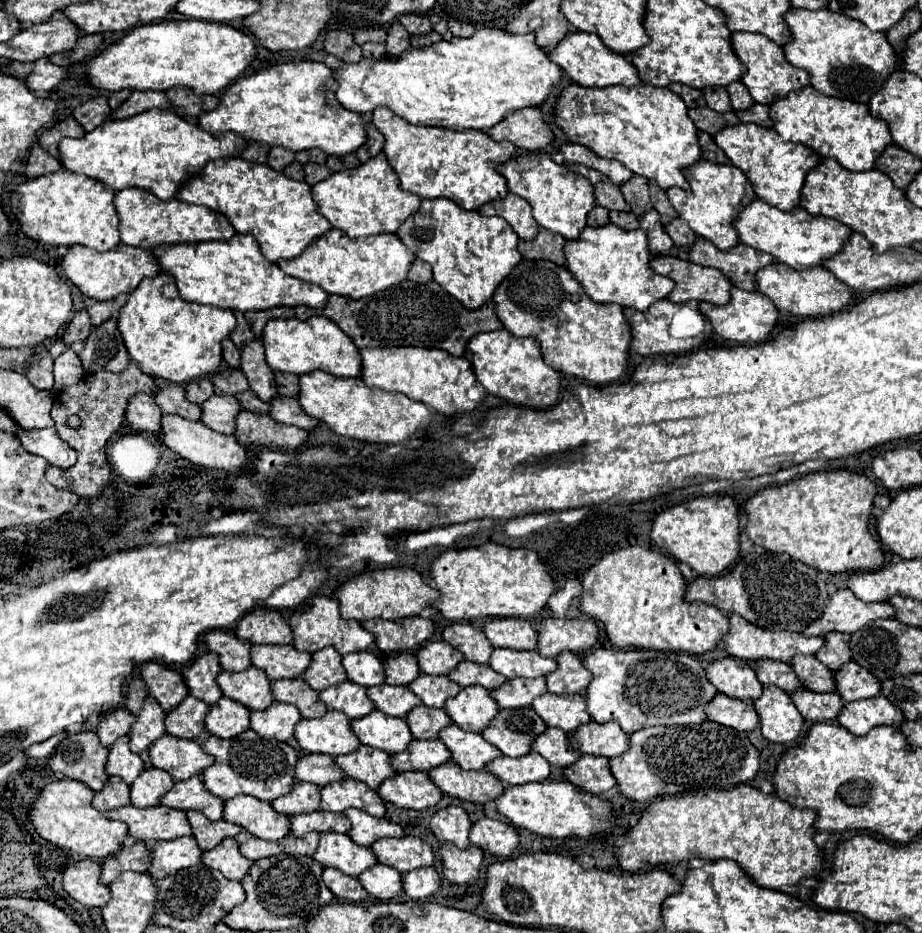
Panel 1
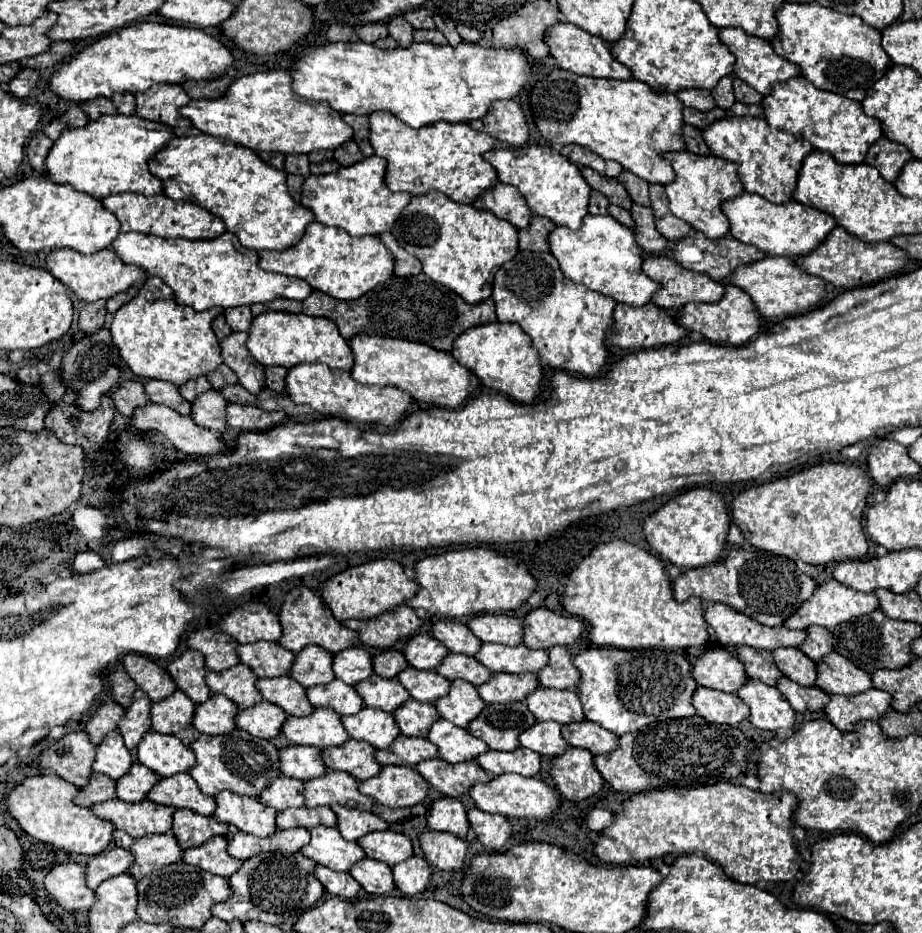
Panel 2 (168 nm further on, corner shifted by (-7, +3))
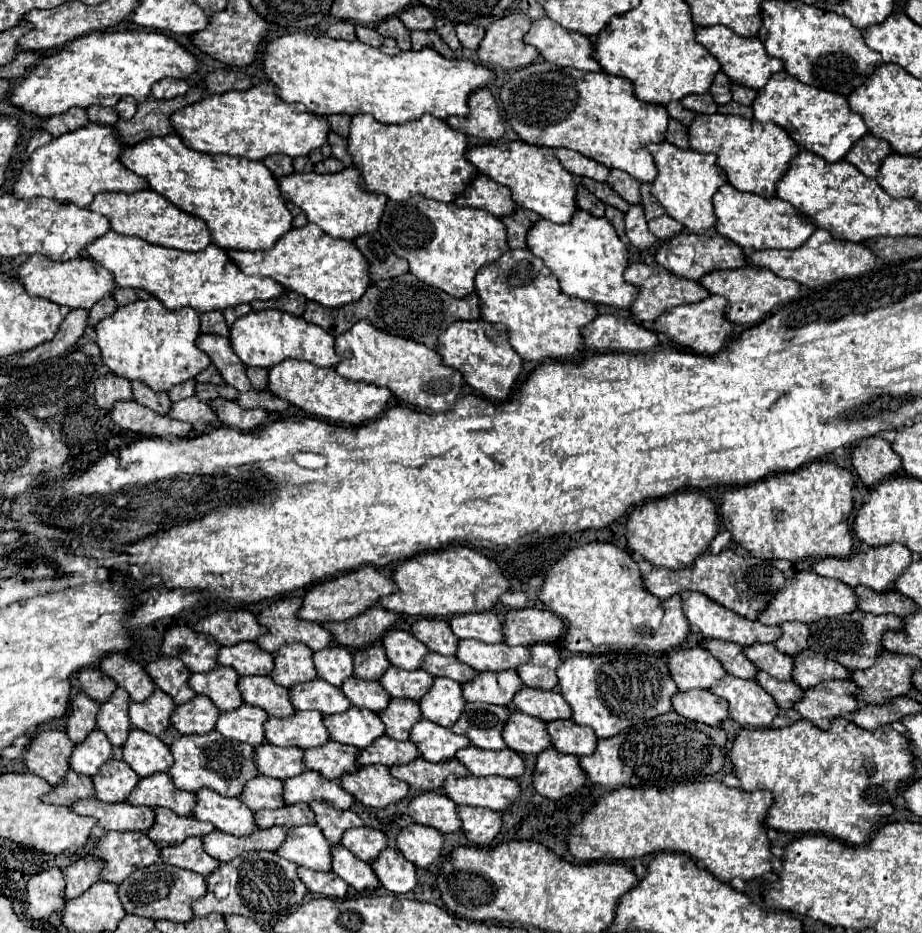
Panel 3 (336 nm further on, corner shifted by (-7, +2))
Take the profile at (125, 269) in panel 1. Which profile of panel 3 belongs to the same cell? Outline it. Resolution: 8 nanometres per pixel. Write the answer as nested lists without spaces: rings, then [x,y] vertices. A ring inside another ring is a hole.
[[[30,255],[28,261],[20,265],[16,279],[24,285],[28,295],[42,297],[58,305],[66,305],[70,309],[78,309],[78,307],[92,309],[92,305],[98,299],[102,299],[104,295],[116,289],[116,285],[112,285],[112,273],[106,273],[106,269],[100,269],[100,265],[84,257],[58,263],[58,261],[48,261],[44,255]]]

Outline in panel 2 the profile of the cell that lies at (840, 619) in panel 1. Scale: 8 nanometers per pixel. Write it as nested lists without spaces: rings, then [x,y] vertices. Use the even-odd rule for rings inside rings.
[[[830,580],[826,584],[822,584],[818,588],[818,592],[812,594],[812,600],[808,600],[808,604],[802,604],[800,612],[796,612],[796,616],[792,616],[792,620],[788,620],[788,624],[784,624],[786,628],[792,628],[792,630],[804,630],[808,626],[824,626],[824,628],[836,628],[840,626],[842,622],[848,622],[848,620],[854,620],[858,616],[864,616],[868,612],[874,612],[880,608],[880,602],[876,598],[876,594],[860,594],[836,580]]]

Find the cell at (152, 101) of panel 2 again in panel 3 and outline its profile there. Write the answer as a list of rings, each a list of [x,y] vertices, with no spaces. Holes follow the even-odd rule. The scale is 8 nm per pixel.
[[[162,79],[152,87],[152,97],[156,99],[174,99],[178,95],[184,95],[190,89],[190,85],[182,79]]]

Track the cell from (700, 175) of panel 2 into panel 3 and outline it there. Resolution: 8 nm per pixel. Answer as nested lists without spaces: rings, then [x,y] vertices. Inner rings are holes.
[[[668,141],[650,143],[646,149],[654,157],[658,169],[658,175],[652,181],[652,195],[662,203],[664,211],[694,233],[700,233],[702,229],[712,229],[716,221],[712,209],[712,195],[718,191],[720,185],[726,183],[724,171],[716,165],[716,155],[678,149],[672,147]]]

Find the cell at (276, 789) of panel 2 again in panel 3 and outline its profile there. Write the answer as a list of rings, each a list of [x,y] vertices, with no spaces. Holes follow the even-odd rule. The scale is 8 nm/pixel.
[[[256,775],[244,785],[240,793],[240,801],[244,801],[254,811],[256,809],[280,809],[284,807],[282,785],[284,783],[280,779]]]

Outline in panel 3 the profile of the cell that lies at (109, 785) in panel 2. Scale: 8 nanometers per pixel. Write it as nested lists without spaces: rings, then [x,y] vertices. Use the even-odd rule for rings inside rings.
[[[68,771],[64,781],[52,789],[52,793],[46,793],[42,797],[44,803],[52,805],[66,805],[70,807],[74,799],[86,799],[92,797],[92,781],[88,775],[80,775],[74,771]]]

